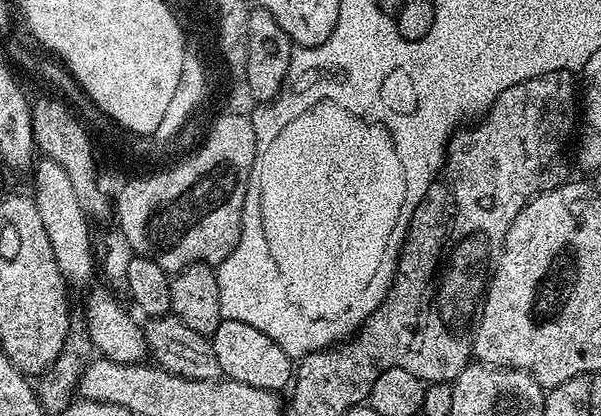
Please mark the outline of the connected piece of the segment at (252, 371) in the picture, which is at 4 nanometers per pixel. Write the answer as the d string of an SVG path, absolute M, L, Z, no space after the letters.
M224 319L219 328L211 335L217 369L224 377L234 378L243 384L251 384L255 388L284 391L290 385L295 374L295 362L259 328L251 328L251 324L243 324L239 320Z

